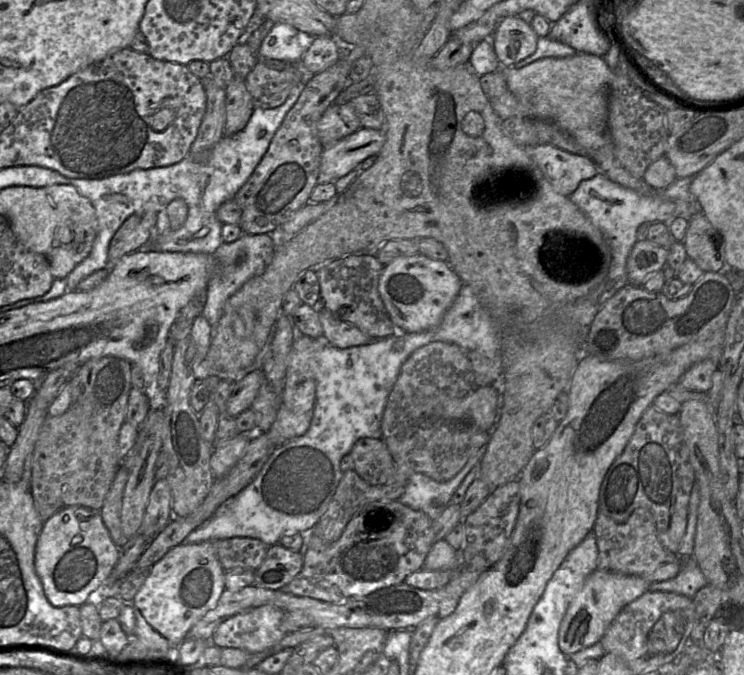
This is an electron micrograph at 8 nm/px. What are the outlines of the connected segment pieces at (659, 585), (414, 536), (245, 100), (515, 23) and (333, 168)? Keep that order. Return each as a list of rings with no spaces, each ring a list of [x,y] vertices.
[[[692,558],[683,560],[681,570],[675,577],[651,583],[648,591],[674,592],[693,598],[708,581]]]
[[[398,500],[372,502],[352,517],[336,542],[325,543],[313,532],[306,535],[302,570],[287,585],[286,591],[299,597],[341,604],[351,598],[364,597],[380,589],[403,583],[408,575],[423,568],[435,542],[432,523],[433,520],[424,512],[414,510]]]
[[[235,76],[225,89],[225,135],[233,135],[246,127],[255,105],[247,89],[245,79]]]
[[[517,16],[504,18],[489,38],[503,68],[508,68],[532,55],[538,36],[531,25]]]
[[[359,128],[326,149],[323,148],[320,165],[320,182],[335,181],[372,155],[378,155],[386,142],[381,128]]]

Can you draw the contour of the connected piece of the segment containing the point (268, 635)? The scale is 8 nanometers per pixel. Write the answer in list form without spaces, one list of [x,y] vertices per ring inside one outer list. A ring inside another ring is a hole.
[[[264,605],[236,614],[214,631],[211,643],[220,648],[237,648],[250,654],[278,644],[285,633],[281,630],[284,611]]]

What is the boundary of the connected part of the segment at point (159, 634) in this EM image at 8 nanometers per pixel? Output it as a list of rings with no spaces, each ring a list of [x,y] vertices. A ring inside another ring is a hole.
[[[211,541],[196,544],[183,542],[169,550],[151,567],[148,577],[130,603],[136,617],[135,636],[150,649],[174,652],[175,658],[175,651],[191,628],[216,606],[225,591],[225,572]]]

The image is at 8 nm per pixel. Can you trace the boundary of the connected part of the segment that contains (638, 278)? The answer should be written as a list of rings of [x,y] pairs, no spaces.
[[[639,239],[631,249],[626,262],[629,284],[641,284],[653,273],[660,271],[667,262],[668,248]]]

